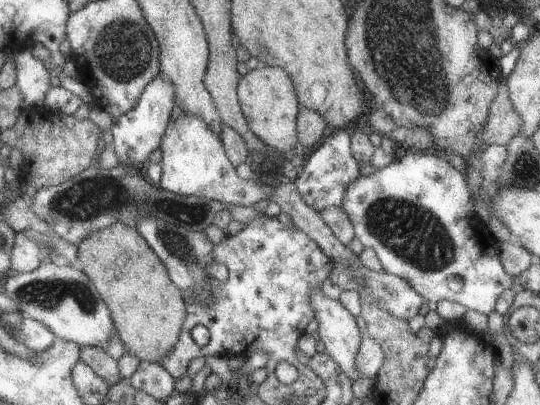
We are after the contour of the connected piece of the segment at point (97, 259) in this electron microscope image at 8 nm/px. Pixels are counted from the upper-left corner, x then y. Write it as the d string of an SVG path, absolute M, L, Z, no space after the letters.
M121 222L94 231L77 246L78 258L83 263L82 272L93 282L101 299L109 308L113 325L127 352L140 362L161 363L177 345L187 317L187 300L171 281L166 265L161 262L143 236L138 234L135 227L125 227Z

